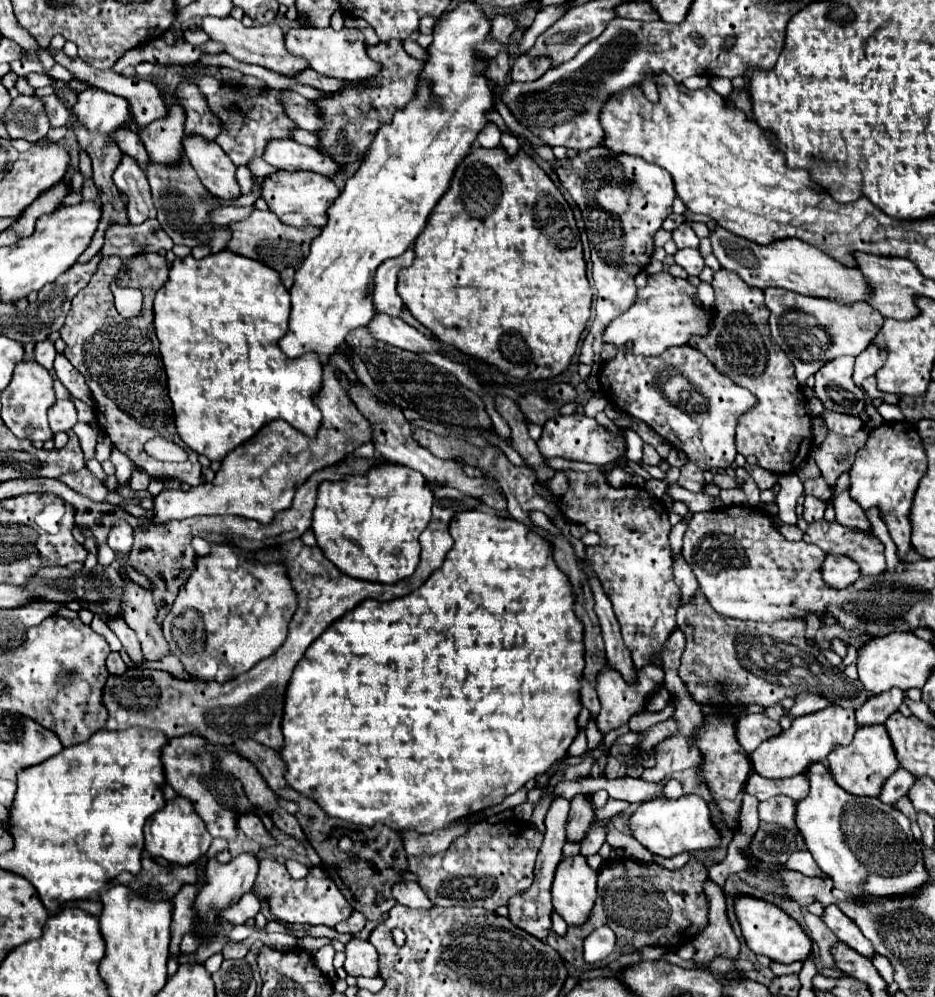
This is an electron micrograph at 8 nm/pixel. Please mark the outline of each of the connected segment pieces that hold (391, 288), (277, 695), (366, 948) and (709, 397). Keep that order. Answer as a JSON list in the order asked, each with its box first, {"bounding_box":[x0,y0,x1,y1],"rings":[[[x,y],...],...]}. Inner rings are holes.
[{"bounding_box":[372,248,414,318],"rings":[[[408,248],[402,256],[386,260],[378,266],[374,276],[374,290],[372,290],[372,302],[374,310],[400,318],[404,312],[404,302],[396,292],[396,274],[400,268],[410,266],[414,260],[414,250]]]},{"bounding_box":[102,488,478,750],"rings":[[[436,488],[432,520],[428,528],[420,534],[420,564],[414,576],[402,580],[400,584],[378,584],[368,580],[358,580],[340,572],[330,560],[326,560],[322,548],[306,546],[302,540],[292,540],[282,544],[272,556],[258,554],[258,560],[284,560],[288,566],[288,576],[298,594],[298,610],[288,628],[286,642],[276,654],[258,662],[252,670],[236,676],[228,682],[186,682],[178,680],[164,670],[152,668],[128,668],[122,676],[108,676],[106,690],[102,690],[102,704],[108,708],[108,730],[124,730],[130,726],[140,726],[146,730],[164,732],[168,738],[196,734],[214,744],[234,744],[238,738],[252,738],[268,748],[278,750],[282,746],[282,704],[286,684],[298,660],[304,656],[306,648],[340,616],[356,608],[362,600],[394,600],[398,596],[414,592],[424,580],[438,570],[444,562],[446,552],[452,548],[452,536],[448,534],[448,522],[456,510],[478,504],[476,500],[464,496],[454,488]]]},{"bounding_box":[344,938,378,976],"rings":[[[352,938],[344,952],[344,970],[350,976],[378,976],[378,950],[368,940]]]},{"bounding_box":[598,346,756,492],"rings":[[[674,346],[668,348],[660,356],[634,356],[618,352],[614,360],[600,366],[598,374],[602,392],[626,414],[646,422],[656,434],[660,434],[664,440],[668,440],[676,450],[686,452],[688,464],[682,466],[682,474],[678,480],[678,486],[690,490],[690,492],[702,492],[704,476],[702,472],[706,468],[728,468],[734,462],[736,456],[736,444],[734,444],[734,428],[740,414],[744,414],[750,406],[756,404],[756,398],[744,390],[742,386],[734,384],[730,378],[720,374],[710,360],[690,346]],[[666,370],[676,370],[676,374],[682,374],[708,402],[706,410],[702,412],[686,412],[672,404],[660,390],[658,378]]]}]

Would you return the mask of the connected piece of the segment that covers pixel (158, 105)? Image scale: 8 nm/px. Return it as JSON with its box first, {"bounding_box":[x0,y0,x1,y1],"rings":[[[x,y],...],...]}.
{"bounding_box":[54,52,166,134],"rings":[[[58,52],[58,54],[54,56],[54,60],[60,62],[64,68],[68,68],[68,70],[74,74],[76,80],[88,82],[90,86],[96,86],[96,88],[106,90],[106,92],[112,90],[112,94],[118,94],[118,96],[126,98],[126,100],[130,102],[130,110],[132,110],[132,114],[134,114],[134,132],[136,132],[136,134],[138,134],[146,124],[150,124],[152,120],[158,120],[158,118],[164,118],[164,116],[166,116],[166,106],[164,106],[164,100],[162,100],[162,96],[160,96],[160,90],[158,90],[152,82],[142,80],[142,78],[136,78],[136,76],[134,76],[134,78],[126,78],[126,76],[122,76],[122,74],[116,74],[114,70],[94,70],[92,66],[84,64],[80,58],[68,60],[62,52]]]}

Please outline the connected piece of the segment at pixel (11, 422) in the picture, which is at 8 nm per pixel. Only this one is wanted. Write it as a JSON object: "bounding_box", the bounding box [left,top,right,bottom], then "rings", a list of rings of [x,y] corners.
{"bounding_box":[2,360,56,442],"rings":[[[22,360],[22,364],[16,364],[12,380],[8,388],[2,392],[2,420],[18,438],[46,442],[48,438],[54,436],[50,432],[46,418],[46,412],[54,402],[56,396],[52,388],[52,376],[48,374],[48,370],[34,360]]]}

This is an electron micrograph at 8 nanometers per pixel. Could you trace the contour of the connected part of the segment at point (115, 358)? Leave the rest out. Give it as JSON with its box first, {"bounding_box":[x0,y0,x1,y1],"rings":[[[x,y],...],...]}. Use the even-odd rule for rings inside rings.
{"bounding_box":[60,254,202,486],"rings":[[[142,254],[136,258],[120,260],[116,256],[104,258],[98,264],[98,272],[94,280],[86,288],[82,288],[74,300],[72,308],[66,314],[66,322],[60,328],[60,336],[66,342],[66,358],[74,364],[74,368],[84,376],[92,396],[96,400],[96,416],[102,432],[112,438],[112,444],[124,452],[138,468],[146,470],[152,478],[158,480],[180,480],[188,486],[202,484],[198,454],[192,452],[192,458],[186,462],[158,462],[144,452],[144,444],[148,438],[154,438],[156,432],[152,428],[140,426],[134,420],[134,412],[170,412],[170,398],[166,388],[166,372],[158,350],[158,340],[152,326],[152,302],[158,288],[168,280],[170,264],[158,254]],[[118,276],[118,286],[138,288],[144,294],[144,308],[136,318],[122,318],[114,308],[114,296],[110,290],[110,282]]]}

